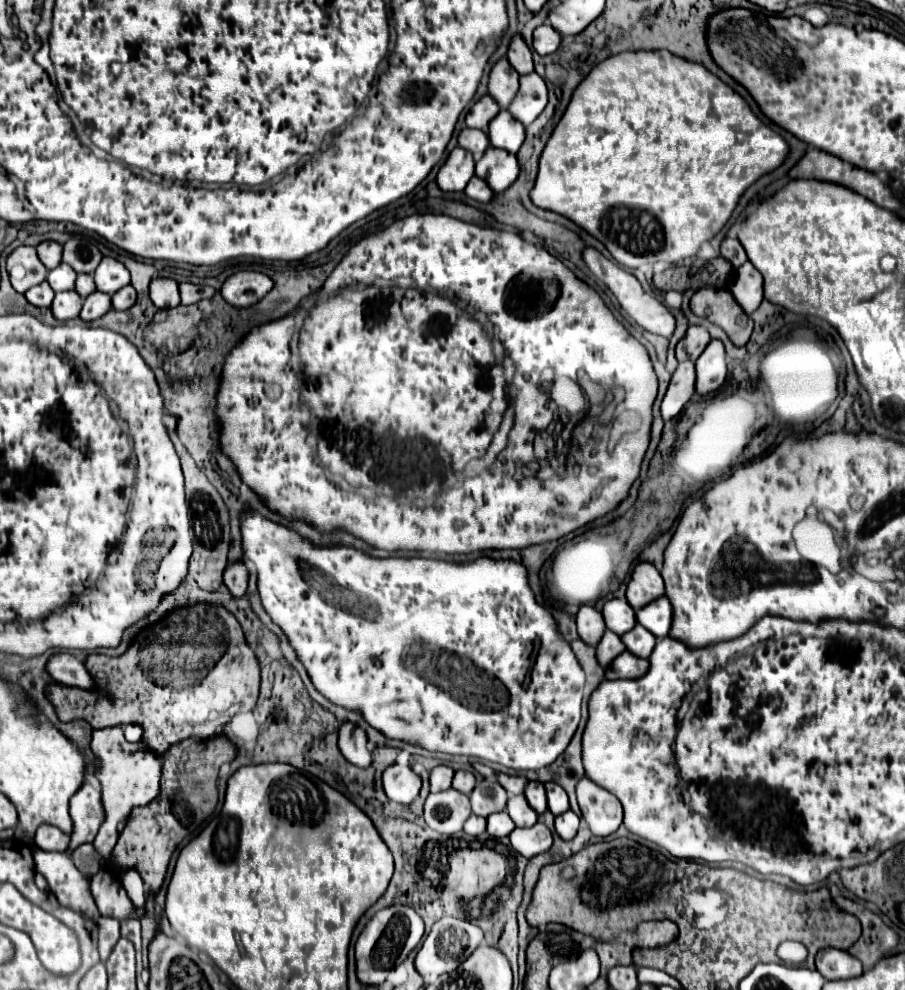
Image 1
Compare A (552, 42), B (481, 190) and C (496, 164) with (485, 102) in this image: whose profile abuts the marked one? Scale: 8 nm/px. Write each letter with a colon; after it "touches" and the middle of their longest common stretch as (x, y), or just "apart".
A: apart
B: apart
C: apart

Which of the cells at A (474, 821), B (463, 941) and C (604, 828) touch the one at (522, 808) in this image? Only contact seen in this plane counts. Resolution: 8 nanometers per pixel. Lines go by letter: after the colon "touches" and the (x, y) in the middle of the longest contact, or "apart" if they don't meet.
A: apart
B: apart
C: apart

